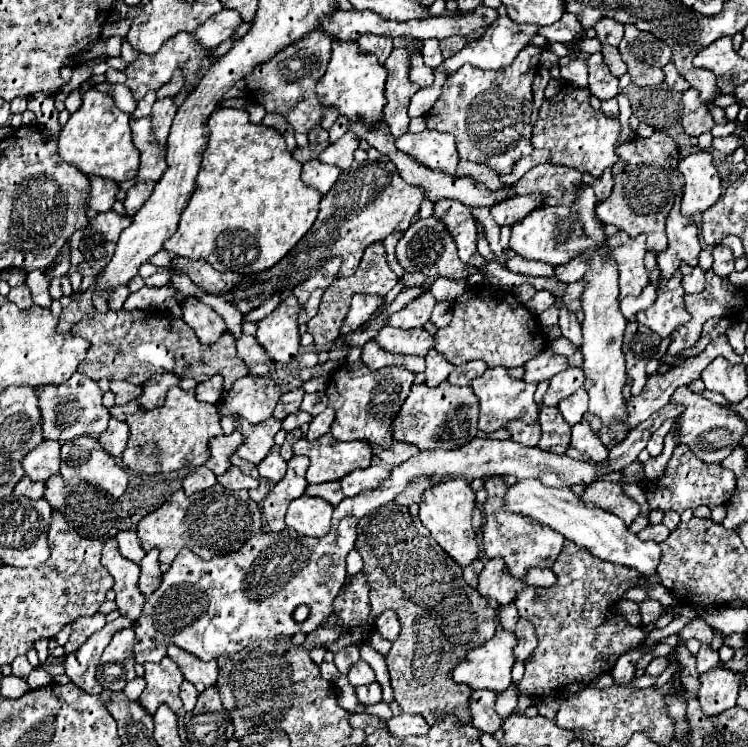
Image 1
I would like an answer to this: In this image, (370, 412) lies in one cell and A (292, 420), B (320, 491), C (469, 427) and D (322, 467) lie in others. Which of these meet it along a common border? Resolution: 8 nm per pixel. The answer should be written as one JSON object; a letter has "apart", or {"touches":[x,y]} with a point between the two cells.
{"A":"apart","B":"apart","C":{"touches":[397,411]},"D":{"touches":[347,440]}}

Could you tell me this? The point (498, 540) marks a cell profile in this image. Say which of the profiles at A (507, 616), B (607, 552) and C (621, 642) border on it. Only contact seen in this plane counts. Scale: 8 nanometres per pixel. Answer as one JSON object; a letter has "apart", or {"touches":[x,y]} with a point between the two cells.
{"A":"apart","B":{"touches":[529,517]},"C":{"touches":[558,554]}}

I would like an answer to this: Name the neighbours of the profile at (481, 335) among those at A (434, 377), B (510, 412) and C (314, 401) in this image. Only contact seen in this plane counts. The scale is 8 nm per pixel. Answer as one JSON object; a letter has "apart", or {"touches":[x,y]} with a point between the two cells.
{"A":{"touches":[444,356]},"B":{"touches":[497,366]},"C":"apart"}

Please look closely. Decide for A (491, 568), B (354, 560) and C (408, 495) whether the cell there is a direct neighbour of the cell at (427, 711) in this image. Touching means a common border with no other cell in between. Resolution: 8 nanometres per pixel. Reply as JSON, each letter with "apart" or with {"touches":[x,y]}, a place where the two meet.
{"A":{"touches":[480,594]},"B":{"touches":[360,557]},"C":{"touches":[400,504]}}

